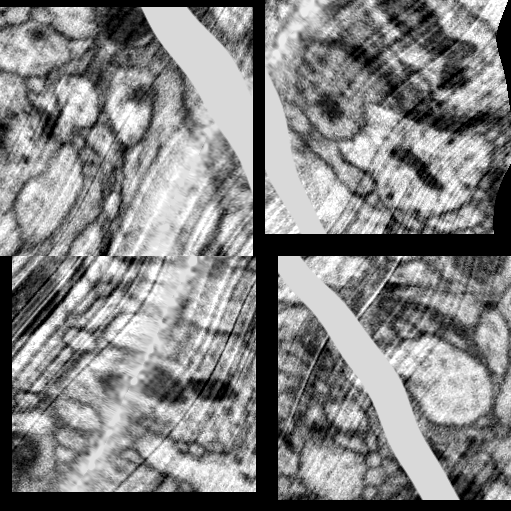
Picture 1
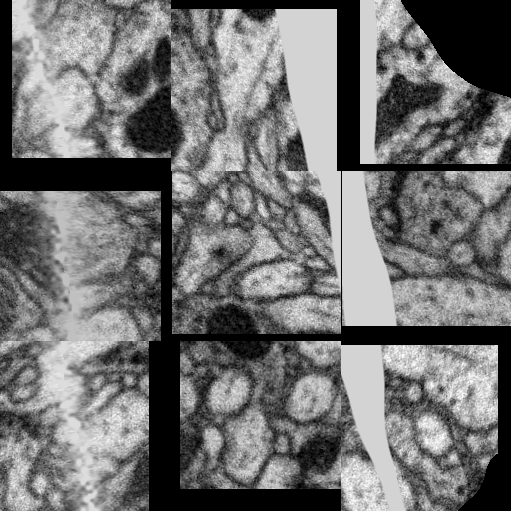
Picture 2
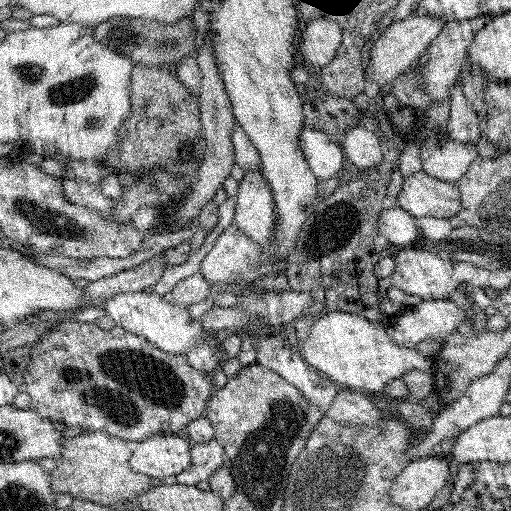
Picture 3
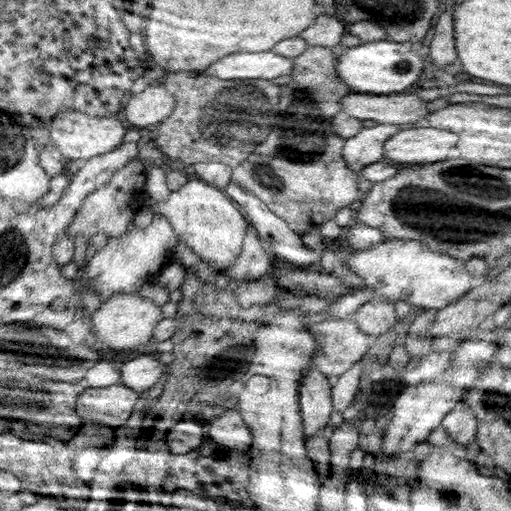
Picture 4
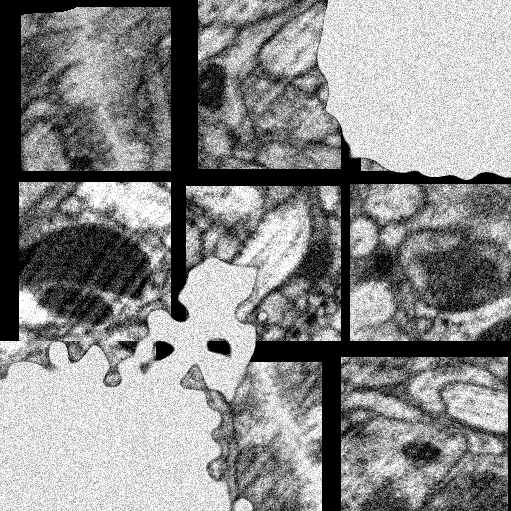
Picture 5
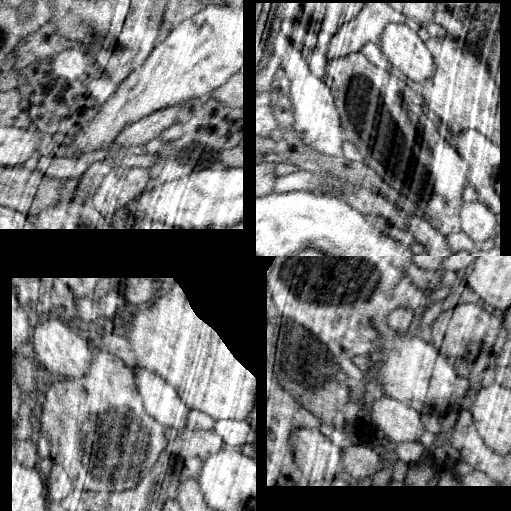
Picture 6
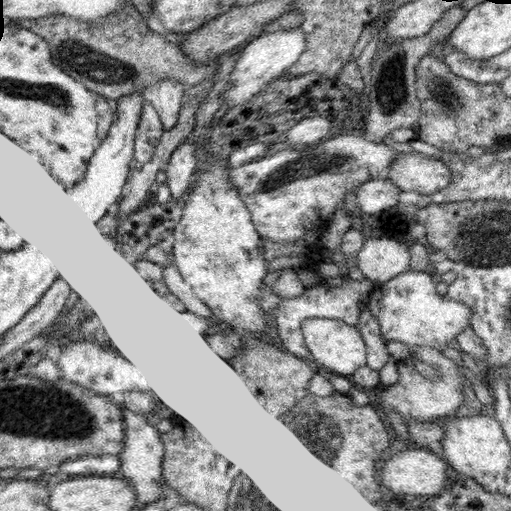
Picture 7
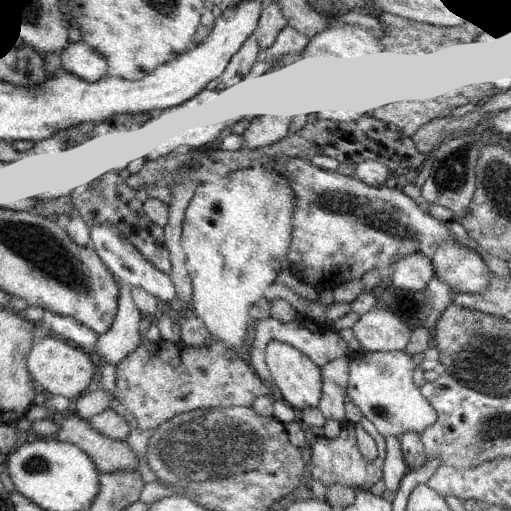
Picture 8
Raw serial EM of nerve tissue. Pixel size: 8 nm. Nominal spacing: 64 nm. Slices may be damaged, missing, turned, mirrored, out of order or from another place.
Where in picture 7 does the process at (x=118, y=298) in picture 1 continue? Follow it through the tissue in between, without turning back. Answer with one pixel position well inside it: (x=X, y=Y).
(x=142, y=462)

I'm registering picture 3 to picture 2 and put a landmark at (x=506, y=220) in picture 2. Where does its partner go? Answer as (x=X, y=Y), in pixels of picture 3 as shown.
(x=140, y=35)

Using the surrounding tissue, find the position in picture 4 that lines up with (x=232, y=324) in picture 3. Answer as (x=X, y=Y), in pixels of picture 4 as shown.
(x=326, y=279)

